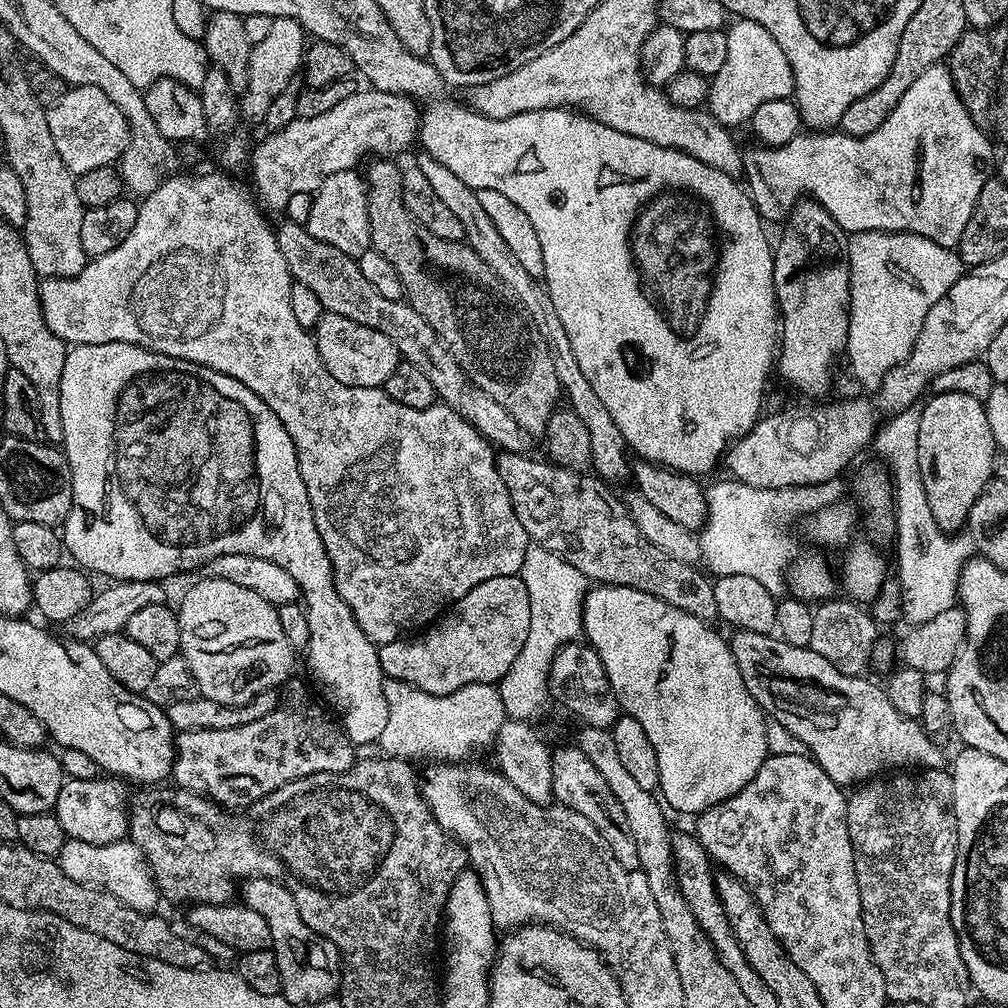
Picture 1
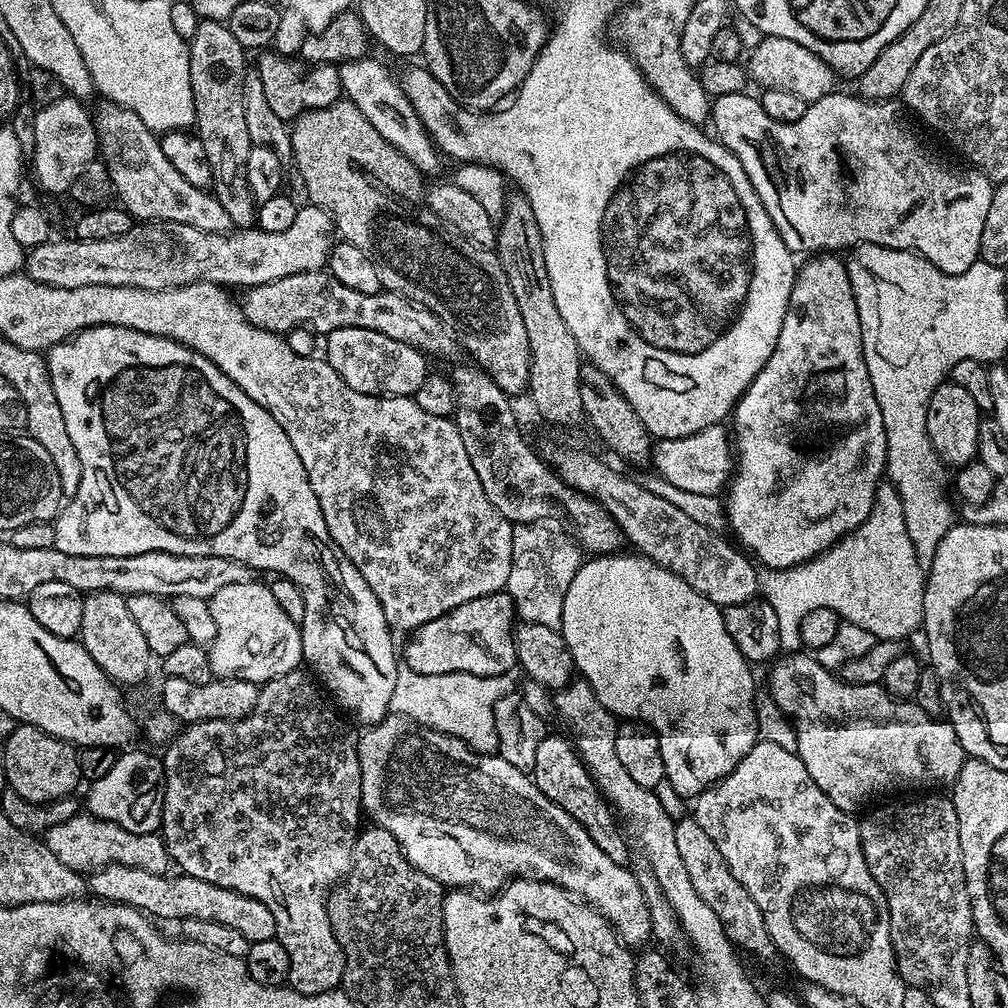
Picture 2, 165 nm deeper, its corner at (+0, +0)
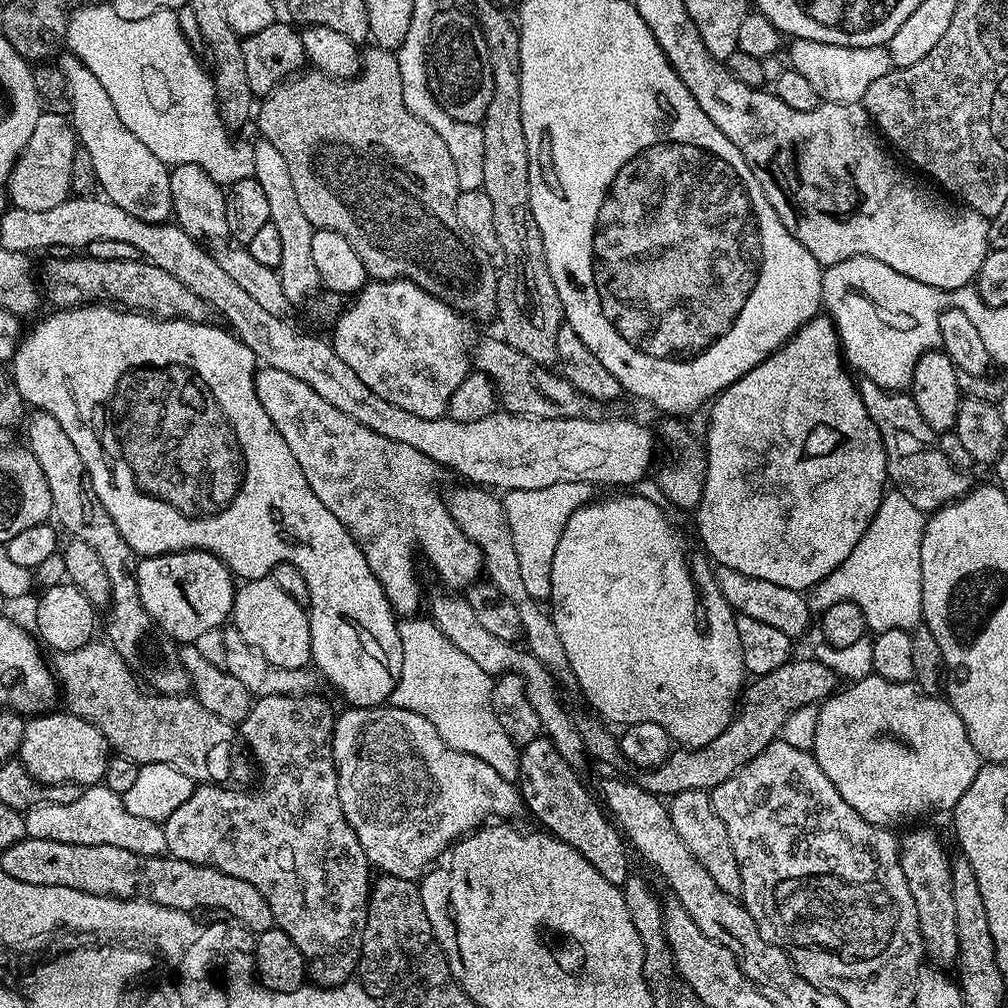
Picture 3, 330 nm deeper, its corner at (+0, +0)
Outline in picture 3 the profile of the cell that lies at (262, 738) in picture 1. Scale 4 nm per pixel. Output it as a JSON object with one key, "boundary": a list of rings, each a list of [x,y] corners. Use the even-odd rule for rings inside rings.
{"boundary":[[[274,694],[273,696],[259,697],[253,703],[250,714],[239,725],[238,731],[250,753],[251,759],[260,763],[260,772],[264,777],[260,780],[260,788],[253,792],[243,792],[233,786],[221,786],[218,784],[196,784],[192,789],[190,798],[170,814],[170,818],[164,821],[164,833],[166,834],[167,855],[182,862],[194,862],[198,866],[210,866],[222,870],[222,874],[234,874],[234,878],[242,878],[250,882],[266,898],[270,905],[270,911],[274,914],[274,925],[285,931],[290,936],[294,945],[304,956],[307,964],[307,975],[316,980],[315,983],[322,988],[332,988],[336,984],[342,984],[357,971],[362,950],[362,938],[368,921],[368,897],[370,895],[370,879],[368,871],[370,865],[366,854],[362,850],[362,842],[358,842],[358,834],[350,826],[346,814],[342,812],[342,802],[338,798],[338,774],[336,763],[332,757],[332,731],[336,725],[337,713],[320,697],[320,694],[307,696],[287,696],[286,694]]]}

